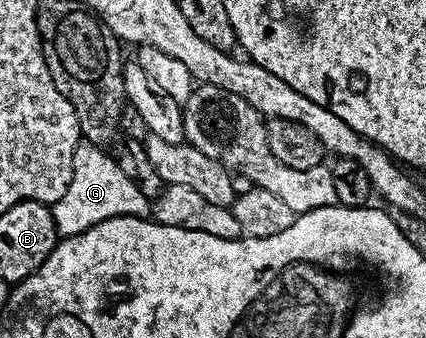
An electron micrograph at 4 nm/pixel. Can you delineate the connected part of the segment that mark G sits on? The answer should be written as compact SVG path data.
M80 141L76 145L68 193L64 193L64 197L60 197L60 201L52 207L54 224L59 236L84 233L92 225L108 221L112 217L121 215L146 217L151 214L151 200L146 199L144 194L136 189L136 185L124 175L124 169L120 169L117 161L102 151L105 150L96 143Z

